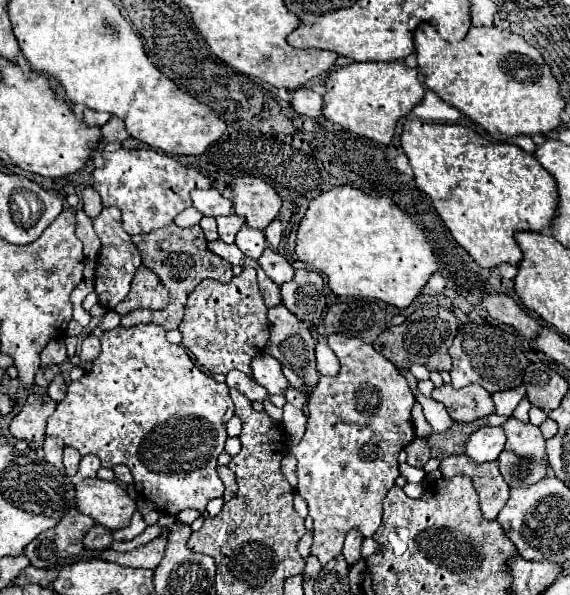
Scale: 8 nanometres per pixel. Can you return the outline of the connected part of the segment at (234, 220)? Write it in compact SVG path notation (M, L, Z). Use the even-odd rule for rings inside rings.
M226 215L226 217L216 217L218 221L218 235L226 243L234 243L234 237L238 229L244 225L244 219L238 215Z

